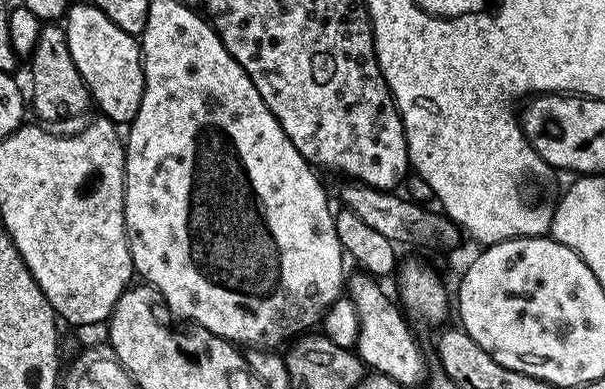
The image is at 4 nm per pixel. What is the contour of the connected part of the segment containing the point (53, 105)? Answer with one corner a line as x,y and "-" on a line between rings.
57,22
45,24
40,33
40,41
33,55
29,56
30,91
28,87
28,103
42,119
54,119
57,115
82,115
92,107
90,90
80,77
80,69
76,69
76,61
72,61
72,53
68,50
66,28

